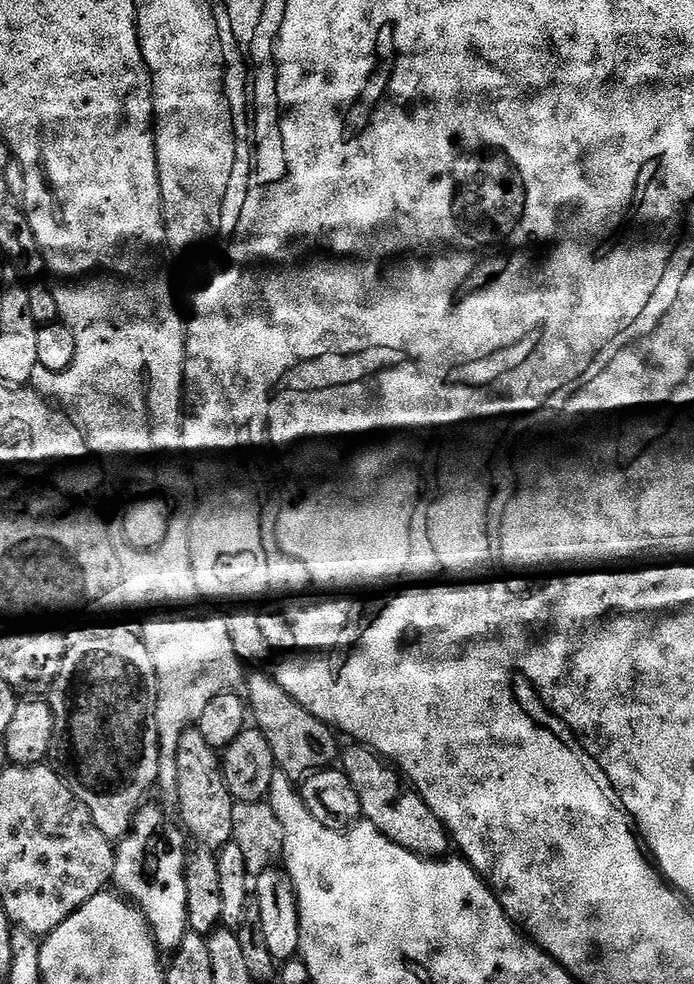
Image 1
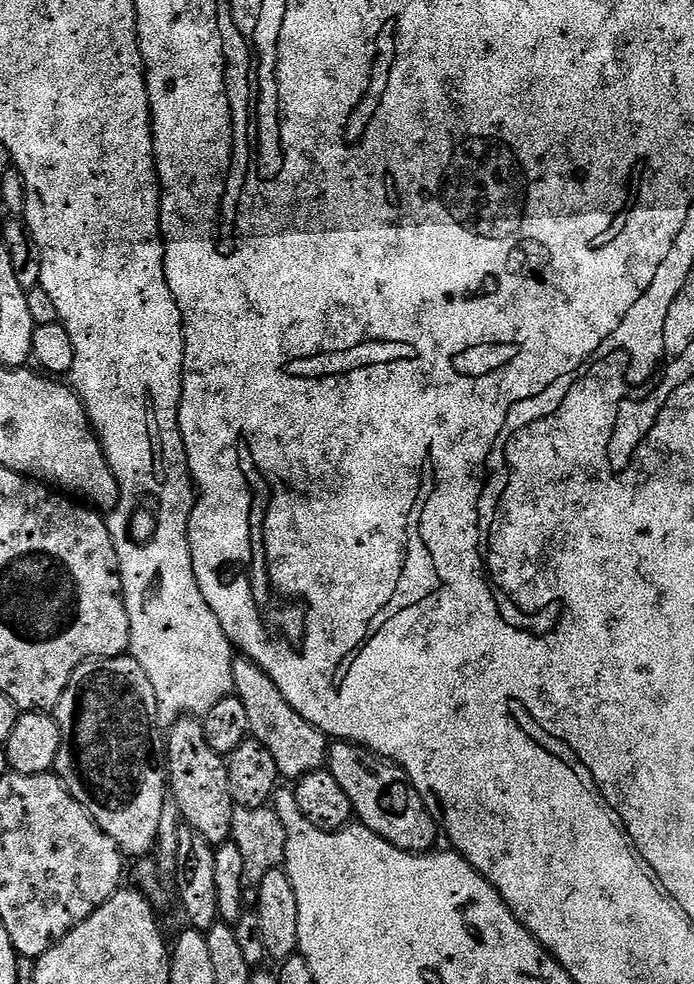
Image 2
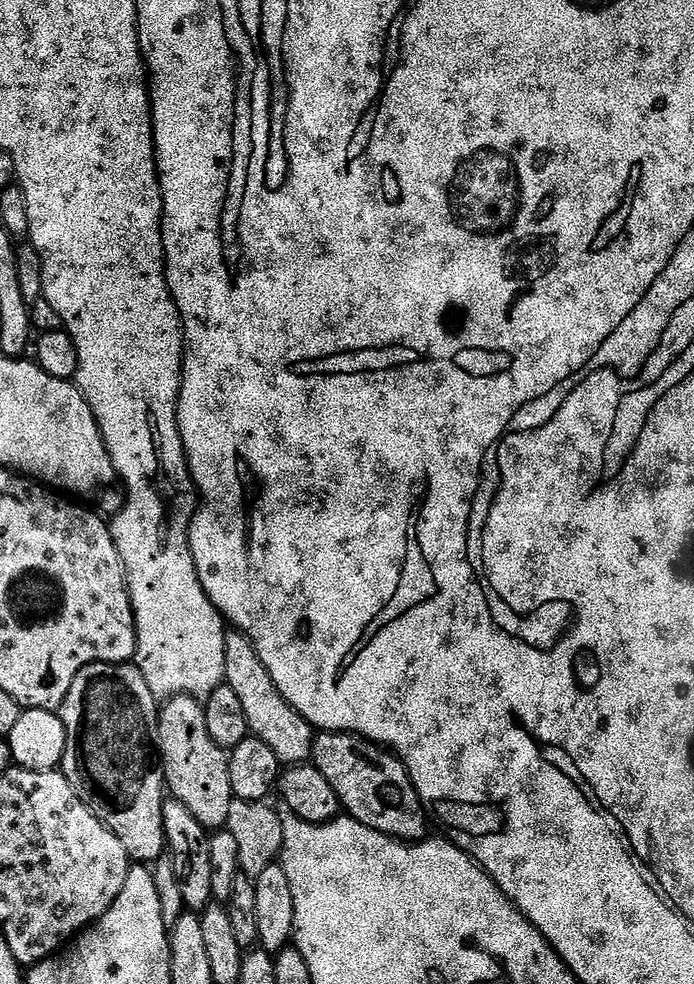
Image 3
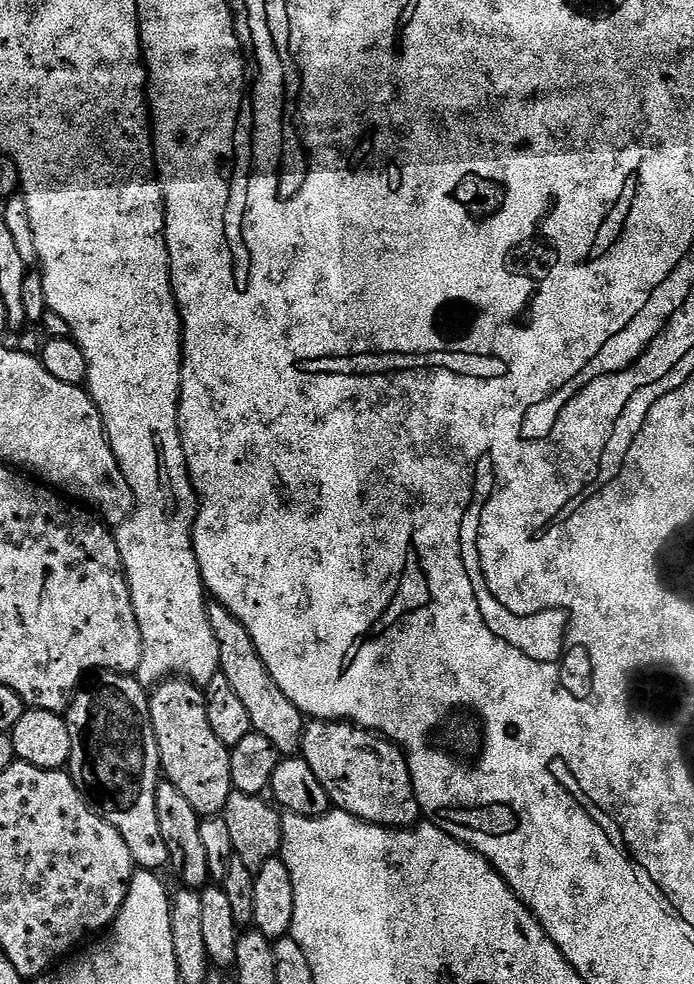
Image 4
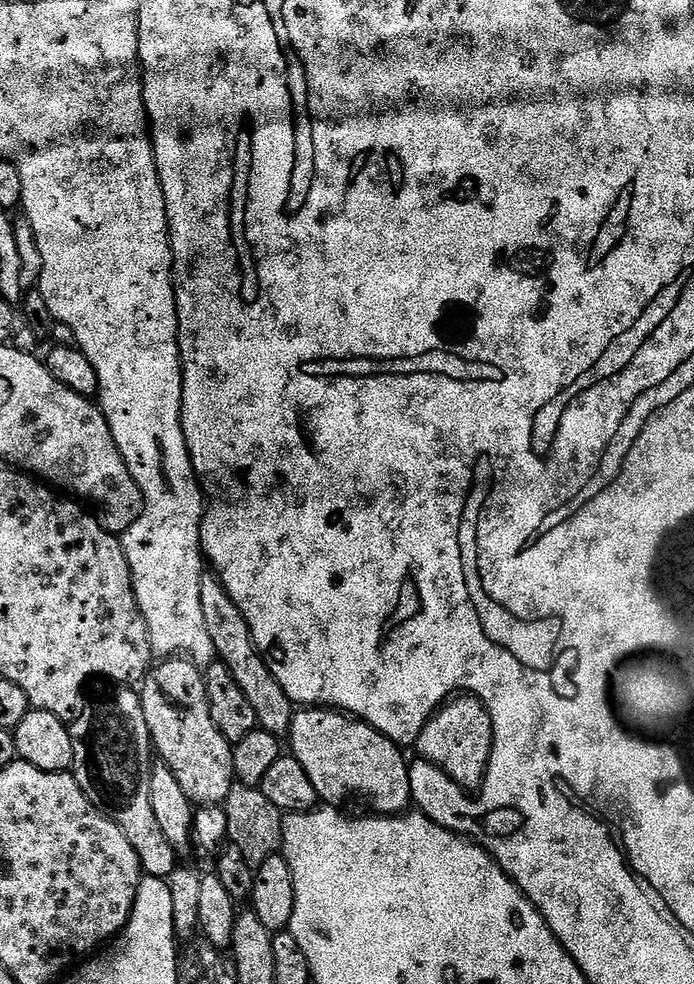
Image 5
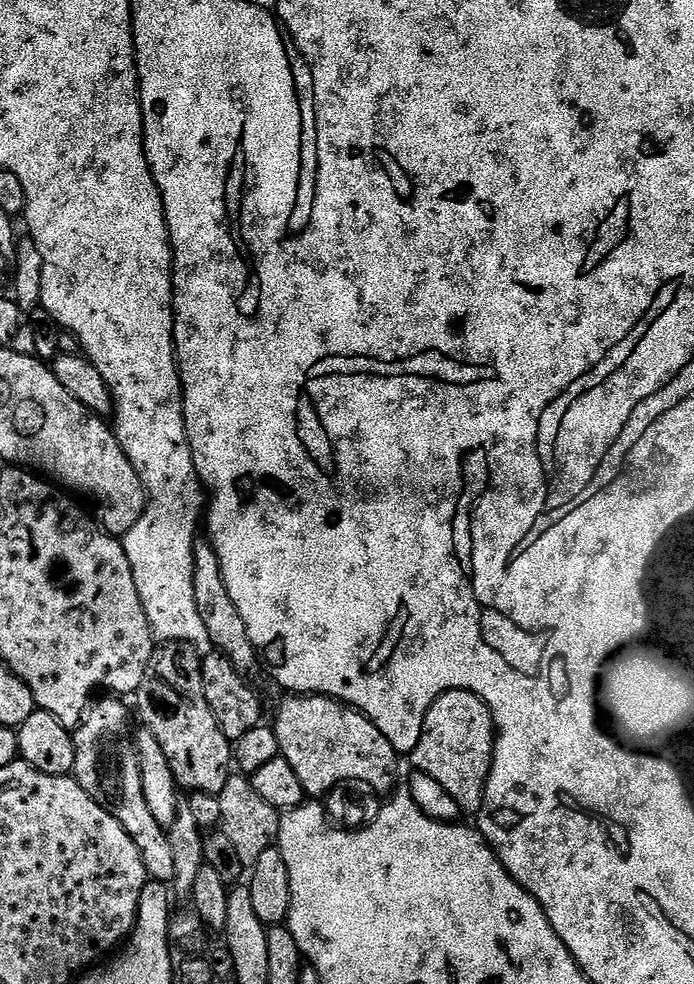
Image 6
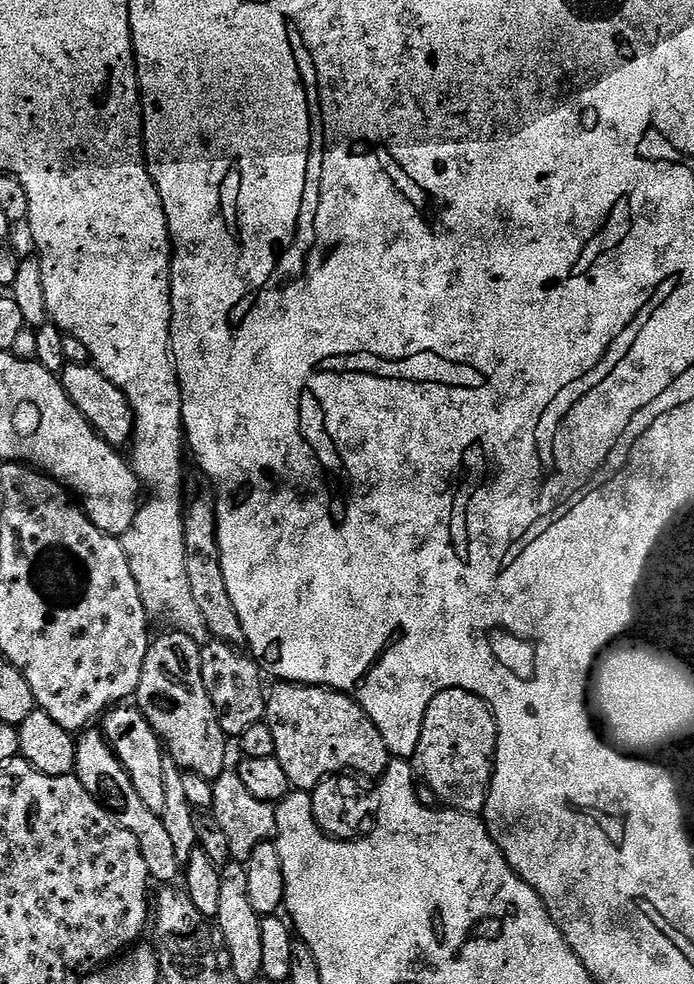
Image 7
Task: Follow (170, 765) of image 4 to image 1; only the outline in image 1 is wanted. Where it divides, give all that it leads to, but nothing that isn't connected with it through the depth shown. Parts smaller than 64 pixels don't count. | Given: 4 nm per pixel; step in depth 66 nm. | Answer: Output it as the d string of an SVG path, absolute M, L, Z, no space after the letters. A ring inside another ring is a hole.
M199 730L185 731L176 755L175 803L180 803L180 820L199 847L219 853L227 844L233 843L234 801L226 786L224 769L217 749L206 746Z

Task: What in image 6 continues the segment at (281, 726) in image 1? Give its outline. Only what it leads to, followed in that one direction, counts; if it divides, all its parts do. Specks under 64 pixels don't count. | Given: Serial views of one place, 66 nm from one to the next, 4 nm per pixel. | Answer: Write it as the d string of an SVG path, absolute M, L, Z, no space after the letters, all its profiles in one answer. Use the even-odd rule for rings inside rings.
M197 543L194 554L194 603L198 606L198 614L202 618L202 626L206 636L212 639L211 647L223 656L230 658L238 671L252 674L258 665L256 648L250 642L246 622L242 622L242 614L238 614L238 606L230 598L230 590L226 590L226 582L222 578L222 562L218 562L218 554L211 543Z

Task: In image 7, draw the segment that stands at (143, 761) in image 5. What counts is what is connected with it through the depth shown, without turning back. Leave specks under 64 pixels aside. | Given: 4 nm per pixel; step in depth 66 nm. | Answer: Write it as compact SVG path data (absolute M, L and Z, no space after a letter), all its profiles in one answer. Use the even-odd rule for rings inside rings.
M88 730L76 740L75 776L86 786L86 790L112 815L119 824L134 838L138 838L138 850L142 850L142 858L146 858L146 870L157 885L168 886L179 881L182 876L182 861L174 850L174 841L164 825L163 815L138 798L138 790L134 790L134 782L126 772L112 745L108 743L103 731Z

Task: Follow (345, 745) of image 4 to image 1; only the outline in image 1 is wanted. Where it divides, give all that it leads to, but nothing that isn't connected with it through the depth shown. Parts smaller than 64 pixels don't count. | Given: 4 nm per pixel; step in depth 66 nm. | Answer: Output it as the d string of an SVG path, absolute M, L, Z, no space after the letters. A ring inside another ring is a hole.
M348 746L352 748L343 749L342 752L342 764L344 760L344 776L343 779L347 783L351 784L354 794L358 794L358 802L362 802L362 817L367 823L374 825L380 833L386 837L390 842L394 842L407 852L413 852L416 856L422 856L425 858L444 858L449 855L448 848L450 849L450 833L440 819L434 814L434 810L430 810L430 806L426 806L426 802L423 798L416 793L416 789L412 787L411 784L407 783L403 776L400 775L399 771L391 763L385 762L381 757L373 754L369 749L363 746Z

